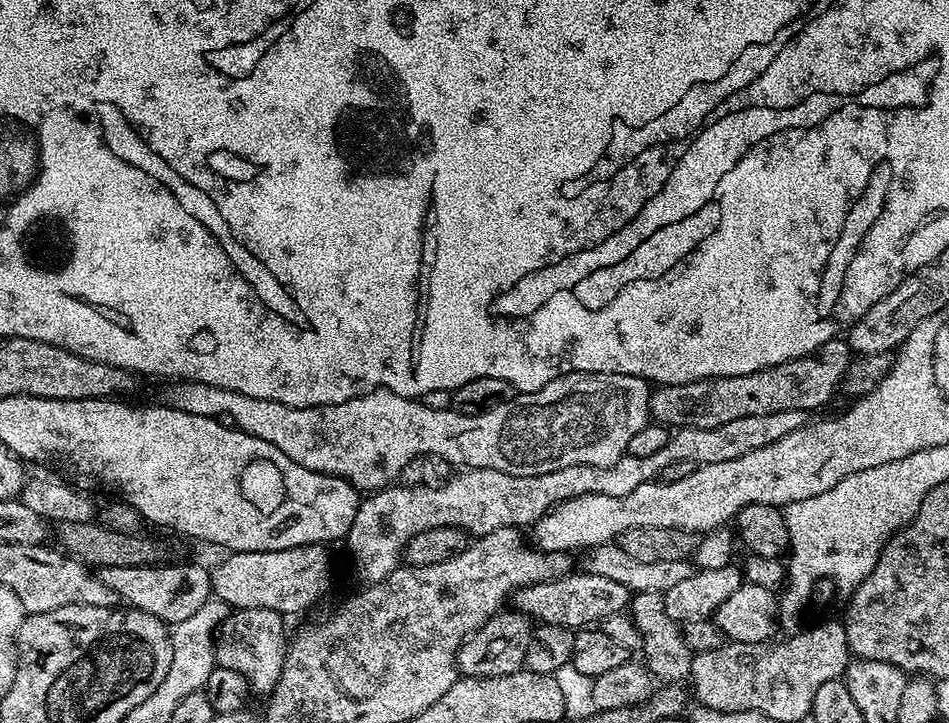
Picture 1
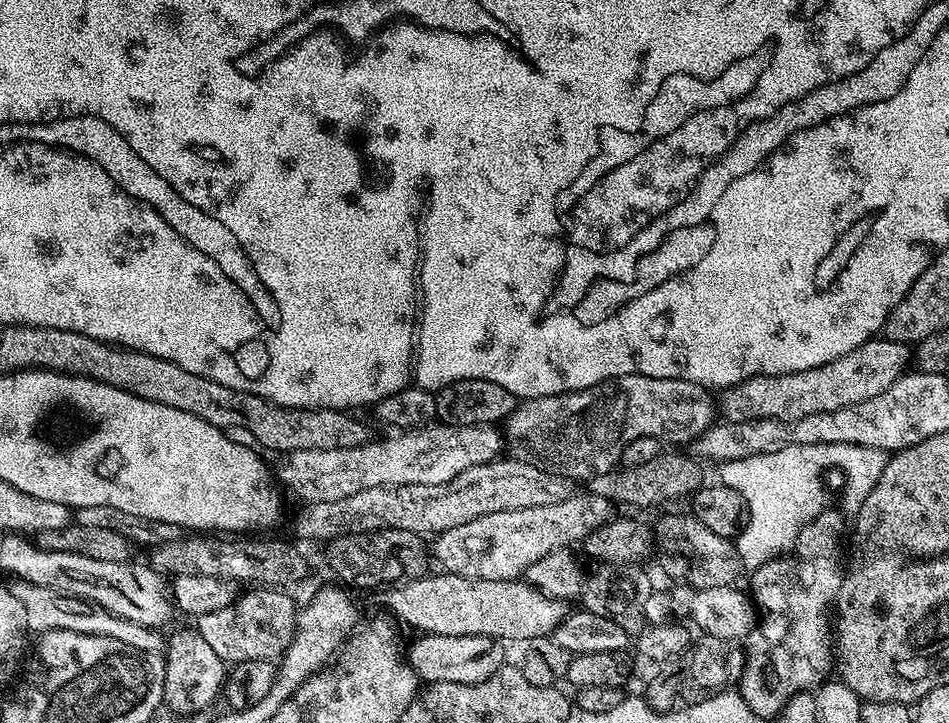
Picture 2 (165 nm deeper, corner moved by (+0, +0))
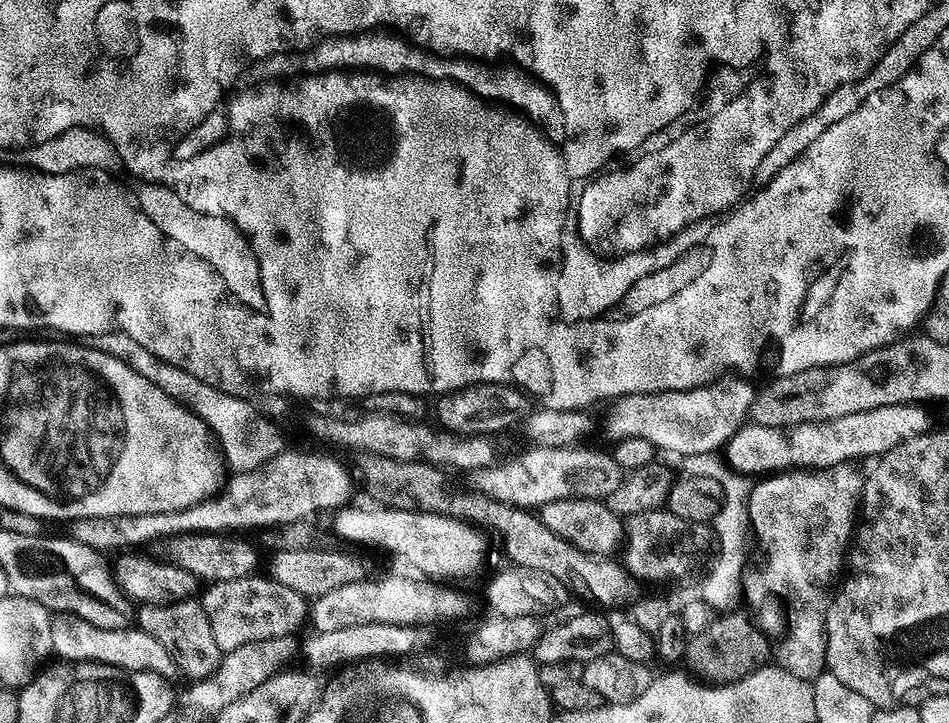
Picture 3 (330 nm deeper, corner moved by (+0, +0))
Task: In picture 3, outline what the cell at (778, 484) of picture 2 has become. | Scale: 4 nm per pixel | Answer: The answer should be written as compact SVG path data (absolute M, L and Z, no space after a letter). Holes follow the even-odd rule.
M711 452L706 454L694 454L693 456L683 457L682 469L683 475L701 476L702 478L714 478L720 481L720 485L724 487L724 499L720 502L720 509L716 511L714 519L711 521L710 527L714 533L714 549L716 548L716 569L713 570L712 576L720 584L732 584L741 579L742 573L750 560L750 529L748 527L748 489L750 480L747 476L739 475L731 470L725 471L725 476L720 473L721 461L717 459Z

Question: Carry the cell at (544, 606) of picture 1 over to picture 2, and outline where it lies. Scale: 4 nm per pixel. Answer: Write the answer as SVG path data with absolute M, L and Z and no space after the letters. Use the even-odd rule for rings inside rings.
M425 574L385 591L385 606L393 608L420 634L493 636L498 642L519 642L551 636L570 611L563 599L547 596L520 578L475 580L469 576L432 575Z

